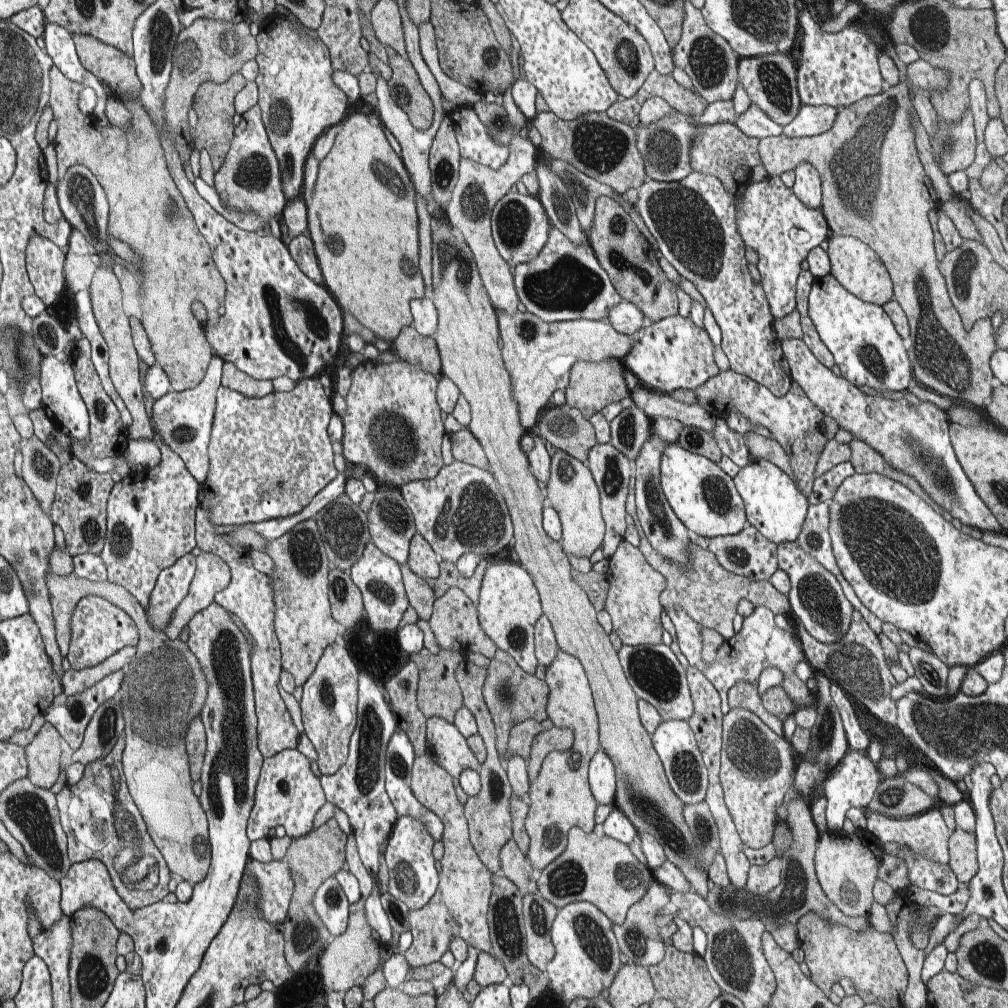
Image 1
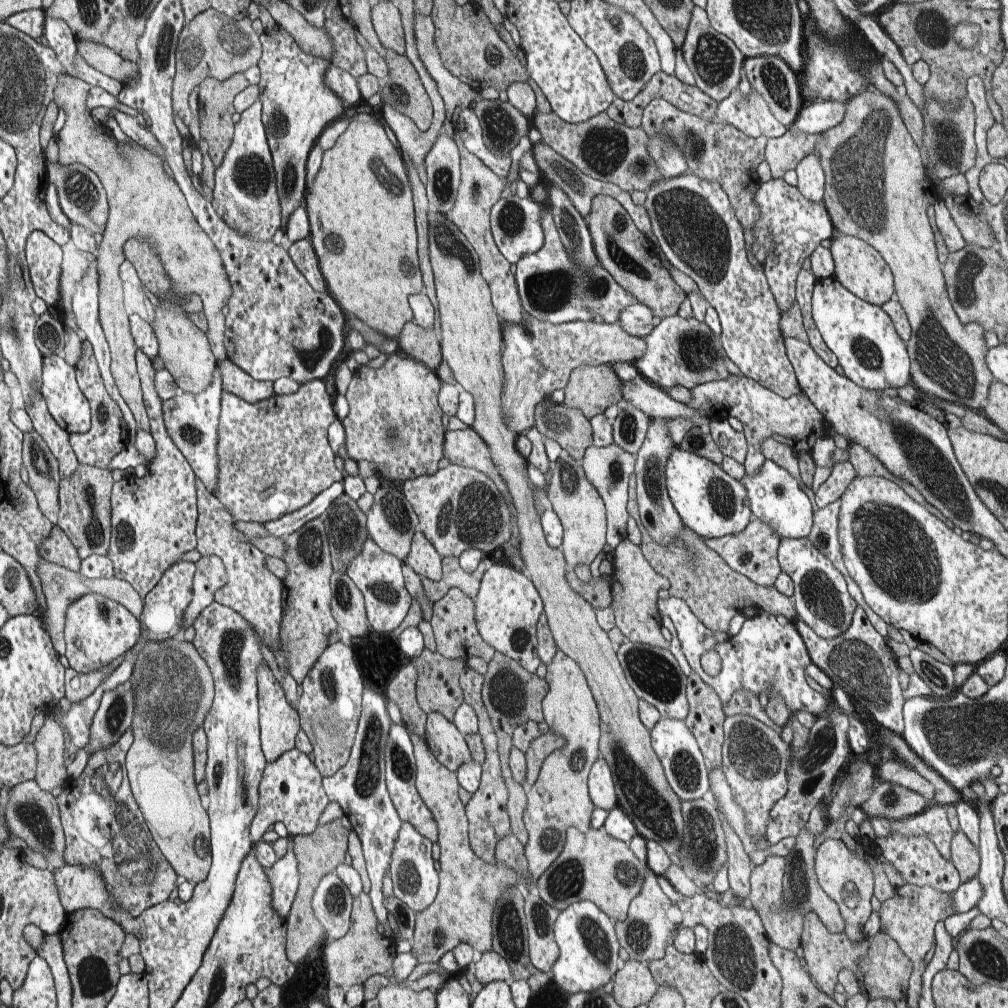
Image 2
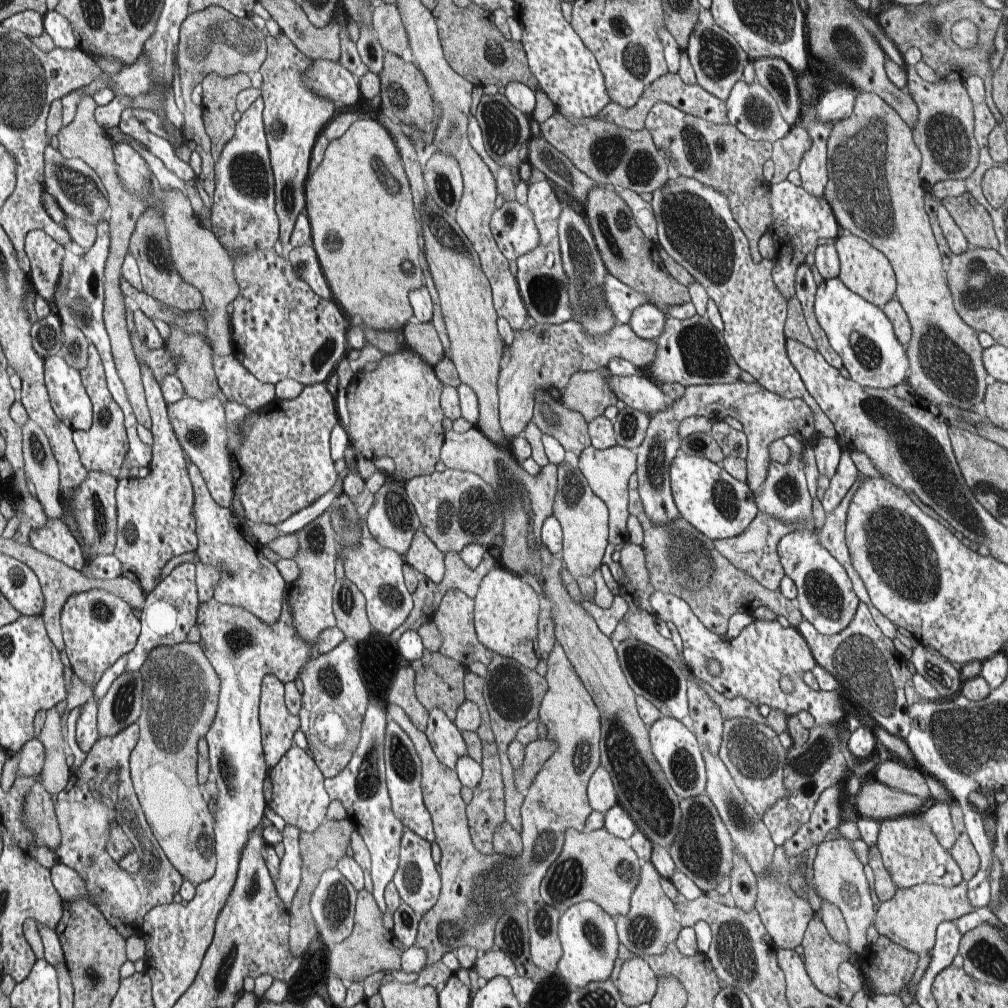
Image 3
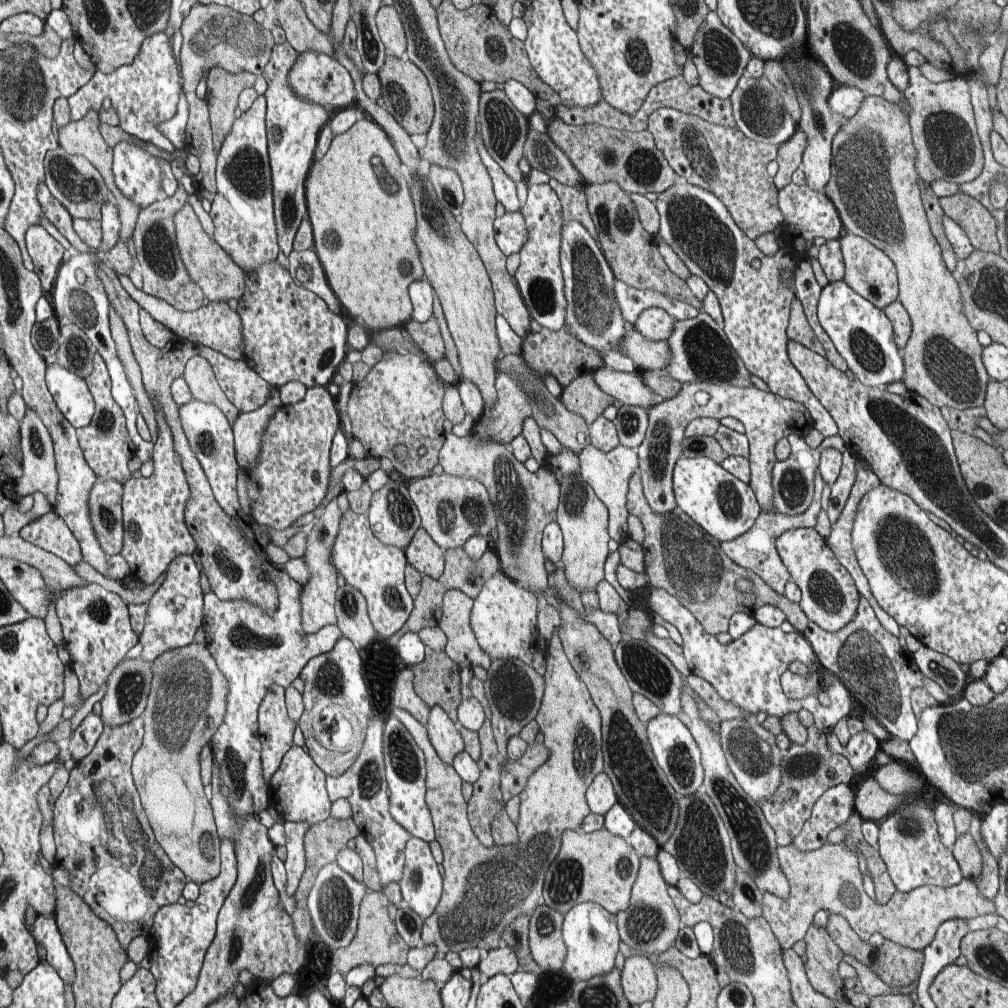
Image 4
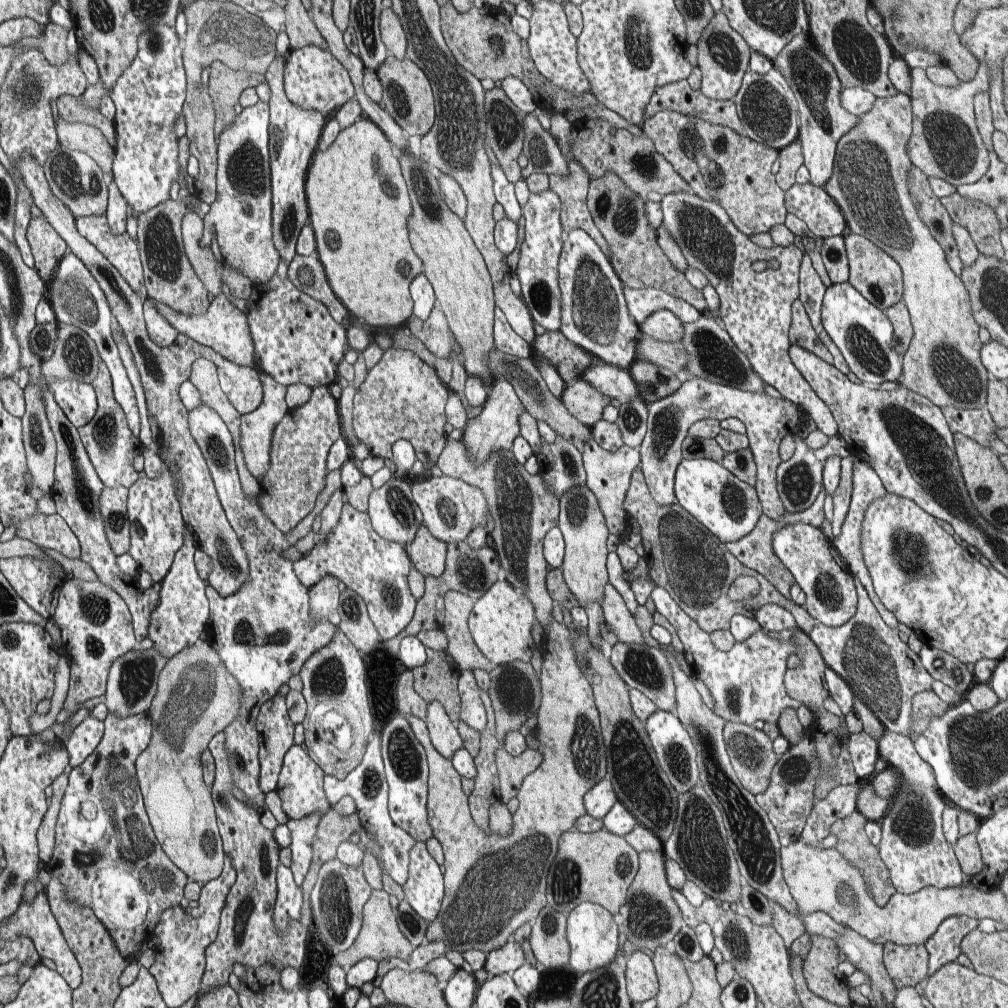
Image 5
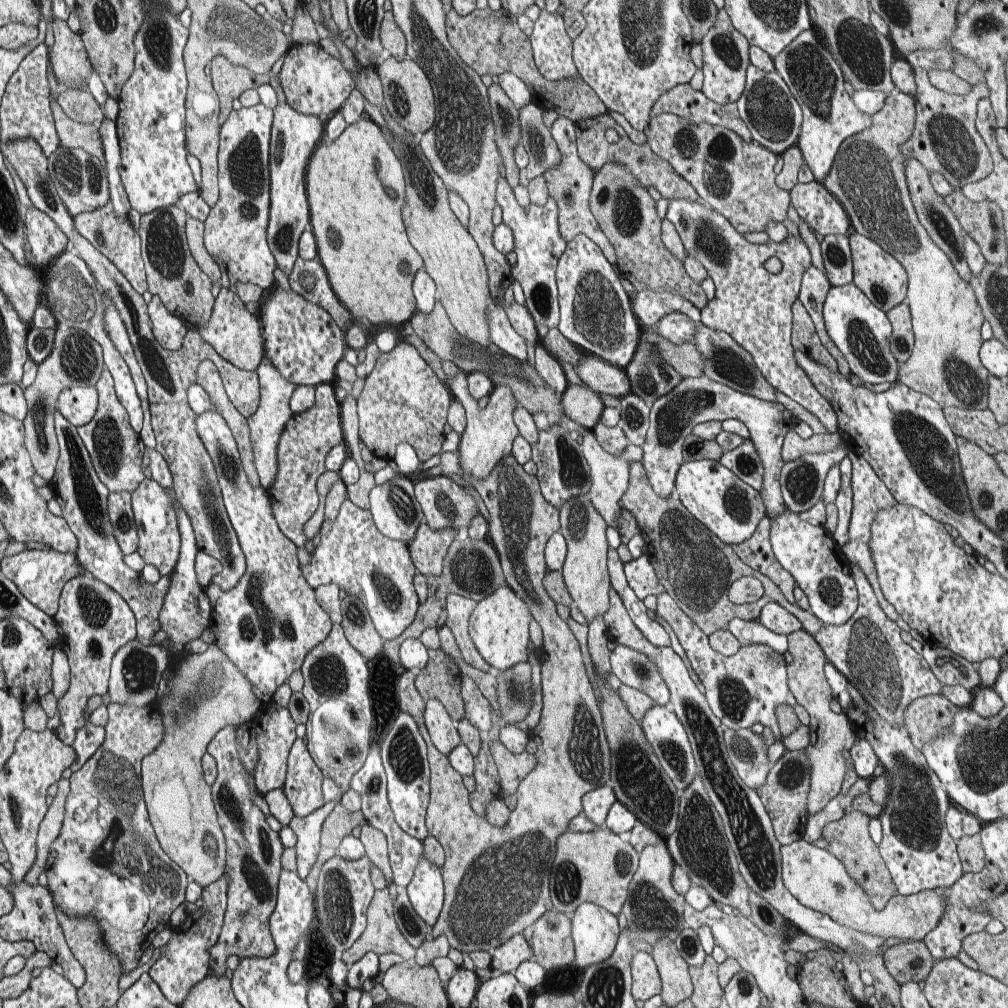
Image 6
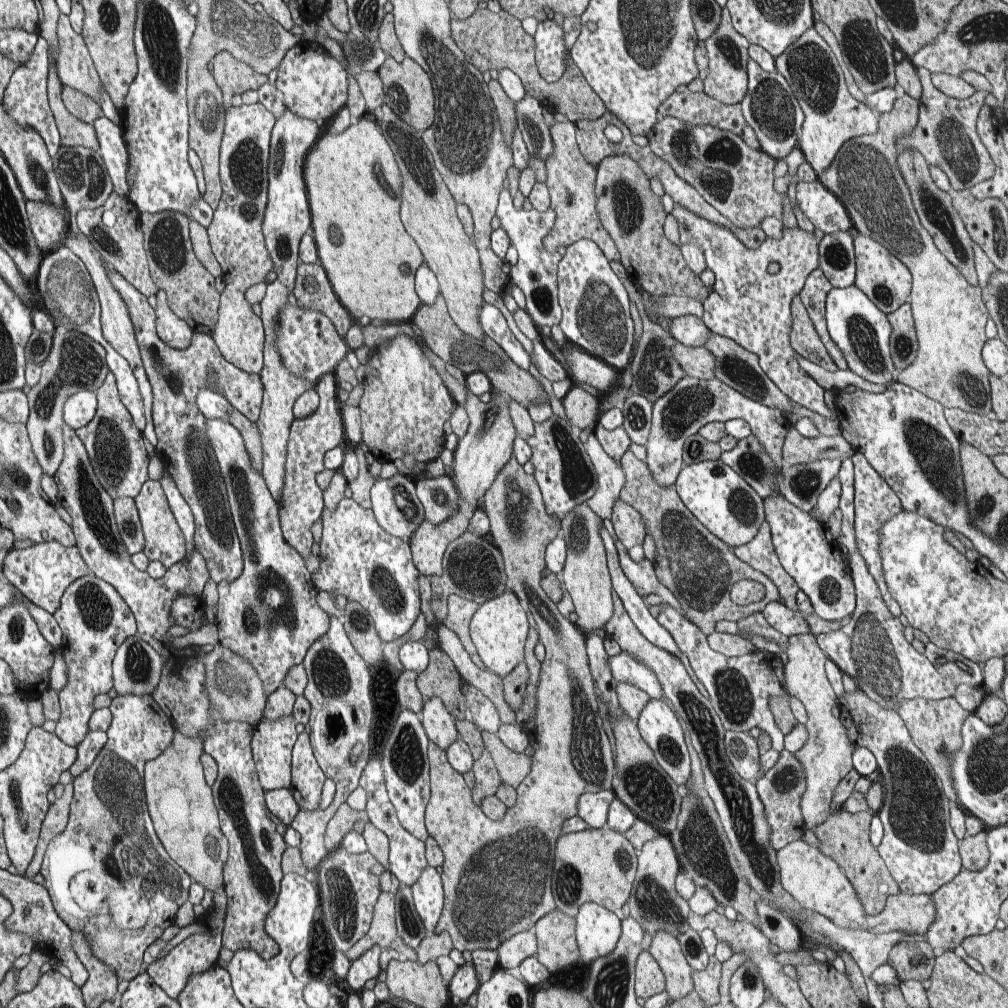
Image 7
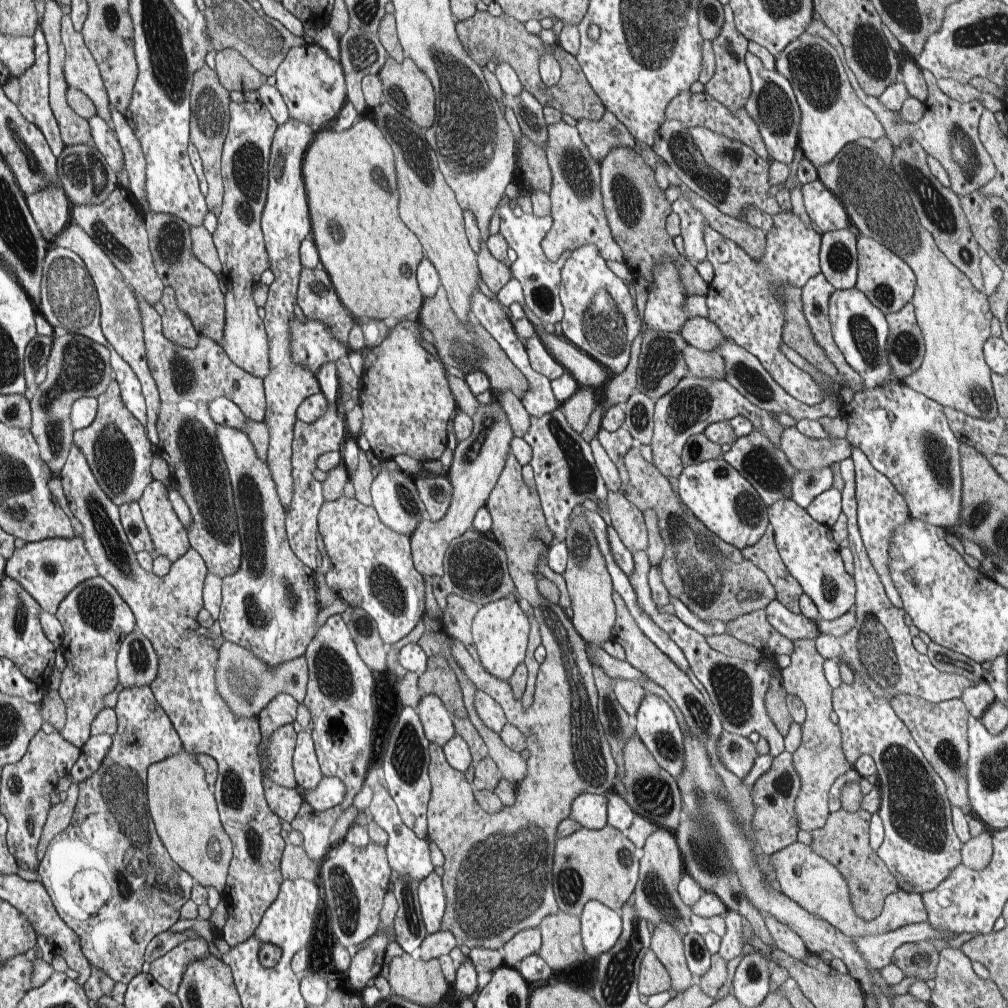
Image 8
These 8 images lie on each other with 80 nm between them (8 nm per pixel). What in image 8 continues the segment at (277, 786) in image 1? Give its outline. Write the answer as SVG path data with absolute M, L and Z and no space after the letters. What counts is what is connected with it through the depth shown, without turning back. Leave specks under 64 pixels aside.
M310 729L300 731L295 748L295 779L298 788L302 787L307 791L316 788L322 780L322 766L319 764L315 747Z

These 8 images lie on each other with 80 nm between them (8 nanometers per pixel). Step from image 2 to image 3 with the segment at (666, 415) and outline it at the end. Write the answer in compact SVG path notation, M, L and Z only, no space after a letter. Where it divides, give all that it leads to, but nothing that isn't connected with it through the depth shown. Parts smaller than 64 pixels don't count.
M638 370L632 376L610 374L607 376L607 383L624 404L649 416L670 407L671 401L644 371Z

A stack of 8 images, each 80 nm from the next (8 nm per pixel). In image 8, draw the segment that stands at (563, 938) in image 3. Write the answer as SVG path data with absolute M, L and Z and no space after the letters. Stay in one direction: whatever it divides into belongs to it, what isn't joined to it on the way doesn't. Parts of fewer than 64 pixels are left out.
M596 899L584 905L579 919L581 937L588 959L597 959L610 950L616 944L623 929L620 913Z

